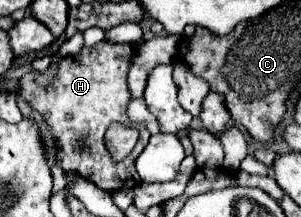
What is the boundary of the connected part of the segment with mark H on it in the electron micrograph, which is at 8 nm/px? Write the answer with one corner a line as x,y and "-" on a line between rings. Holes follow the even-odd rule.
102,40
92,48
84,46
76,56
62,58
54,86
50,88
40,88
34,84
36,72
20,78
24,100
28,100
32,108
44,114
50,130
58,138
56,156
62,160
64,172
72,170
108,192
130,190
140,184
135,162
151,135
144,125
133,123
128,118
128,104
132,100
132,94
128,90
128,70
136,54
138,52
132,44
114,44
-
110,122
122,122
140,132
136,146
122,162
114,162
104,146
104,134

